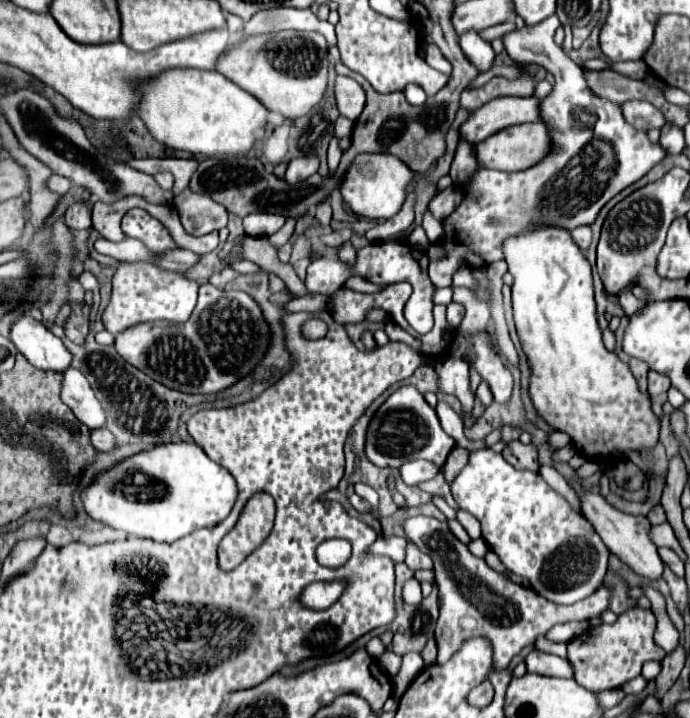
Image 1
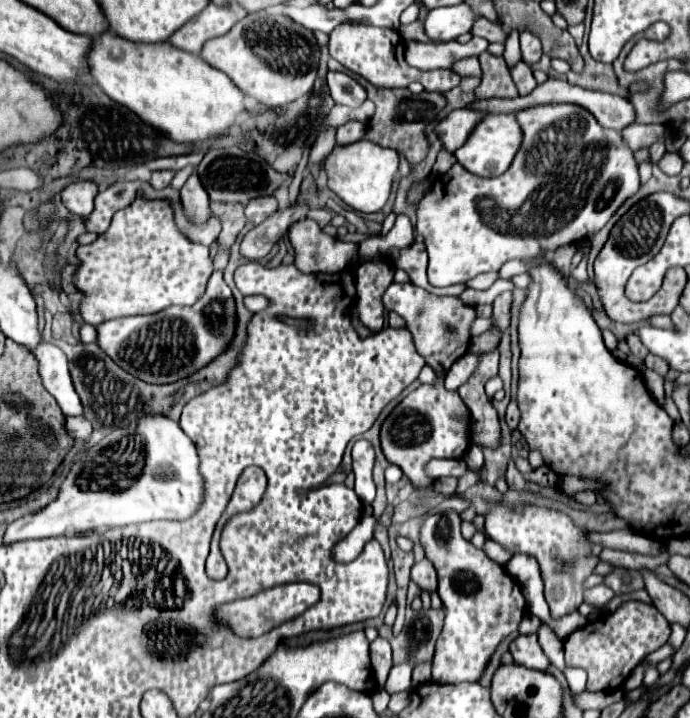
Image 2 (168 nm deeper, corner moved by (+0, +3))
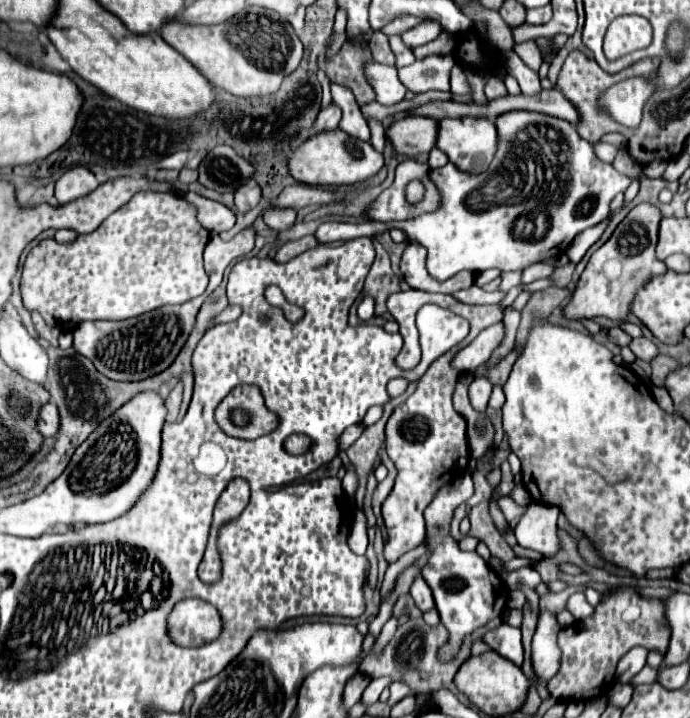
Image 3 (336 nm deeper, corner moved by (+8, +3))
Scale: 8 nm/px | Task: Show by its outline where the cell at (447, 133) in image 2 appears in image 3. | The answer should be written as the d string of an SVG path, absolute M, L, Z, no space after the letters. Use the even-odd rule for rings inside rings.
M405 117L391 123L385 137L401 155L415 157L419 153L429 153L437 141L437 121L427 117Z

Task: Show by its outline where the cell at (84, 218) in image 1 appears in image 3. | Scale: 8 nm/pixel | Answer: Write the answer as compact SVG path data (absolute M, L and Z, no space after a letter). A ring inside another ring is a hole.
M79 165L79 167L65 171L59 177L59 181L55 185L55 197L63 205L63 203L75 201L79 197L85 197L87 193L91 193L97 187L99 187L99 183L97 183L95 175L87 167Z

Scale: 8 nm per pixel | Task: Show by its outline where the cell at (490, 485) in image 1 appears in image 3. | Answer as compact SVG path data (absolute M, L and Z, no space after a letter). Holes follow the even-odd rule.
M551 613L539 615L539 625L533 635L531 647L531 665L539 681L547 683L557 675L561 665L561 649L557 647L557 633L561 631L557 617Z

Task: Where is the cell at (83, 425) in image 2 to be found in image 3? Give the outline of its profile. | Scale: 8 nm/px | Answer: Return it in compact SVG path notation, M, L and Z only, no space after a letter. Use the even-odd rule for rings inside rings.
M49 401L45 407L41 407L39 411L39 419L37 419L37 429L43 437L55 437L59 431L59 413L57 413L57 405L53 401Z

